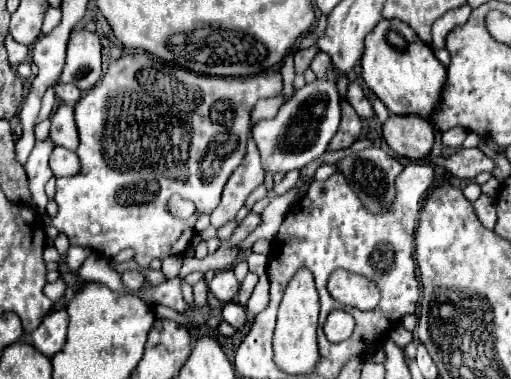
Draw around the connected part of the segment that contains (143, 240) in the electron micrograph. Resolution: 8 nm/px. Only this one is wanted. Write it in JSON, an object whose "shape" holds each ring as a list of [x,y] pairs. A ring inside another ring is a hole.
{"shape":[[[134,52],[134,54],[126,54],[120,60],[112,62],[108,66],[108,72],[104,74],[104,78],[76,104],[74,114],[76,114],[76,126],[80,132],[80,162],[82,162],[82,170],[80,174],[72,176],[72,178],[58,178],[56,180],[56,194],[54,200],[58,204],[58,214],[54,218],[50,218],[50,224],[58,230],[58,232],[66,232],[70,238],[70,244],[78,244],[82,248],[90,248],[98,254],[104,256],[116,256],[120,250],[132,248],[134,250],[134,262],[138,262],[142,268],[148,268],[150,262],[154,258],[166,258],[166,256],[180,256],[188,250],[190,240],[194,236],[194,222],[198,220],[198,216],[202,212],[212,212],[214,206],[220,200],[222,188],[226,184],[226,180],[230,178],[230,172],[234,172],[242,160],[244,160],[244,152],[246,152],[246,144],[248,144],[248,132],[250,132],[250,112],[256,104],[256,100],[260,98],[268,98],[268,96],[278,96],[282,92],[282,76],[280,72],[268,72],[262,76],[248,76],[248,78],[218,78],[218,76],[200,76],[194,72],[188,72],[184,68],[176,68],[160,58],[152,58],[146,52]],[[172,194],[180,194],[188,200],[192,200],[196,204],[196,214],[186,220],[186,222],[178,222],[176,218],[172,218],[166,210],[166,202]]]}

